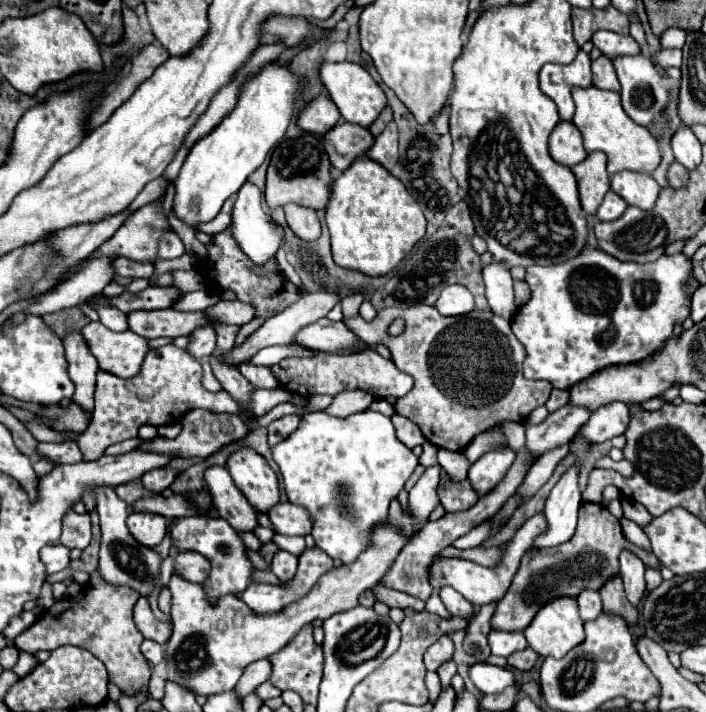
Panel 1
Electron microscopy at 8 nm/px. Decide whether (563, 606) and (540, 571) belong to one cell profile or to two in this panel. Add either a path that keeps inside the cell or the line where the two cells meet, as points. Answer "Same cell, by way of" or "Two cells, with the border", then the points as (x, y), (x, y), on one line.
Two cells, with the border (523, 631), (527, 629), (527, 626), (541, 609), (541, 606), (550, 599), (559, 596), (570, 596), (577, 599)

